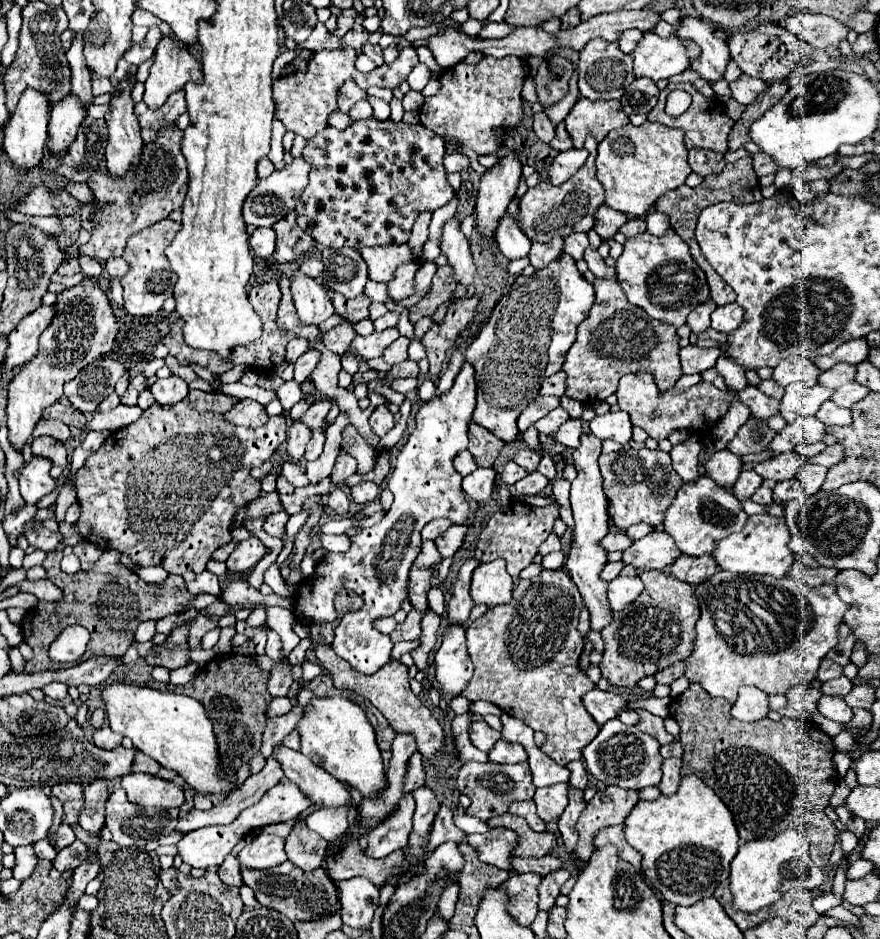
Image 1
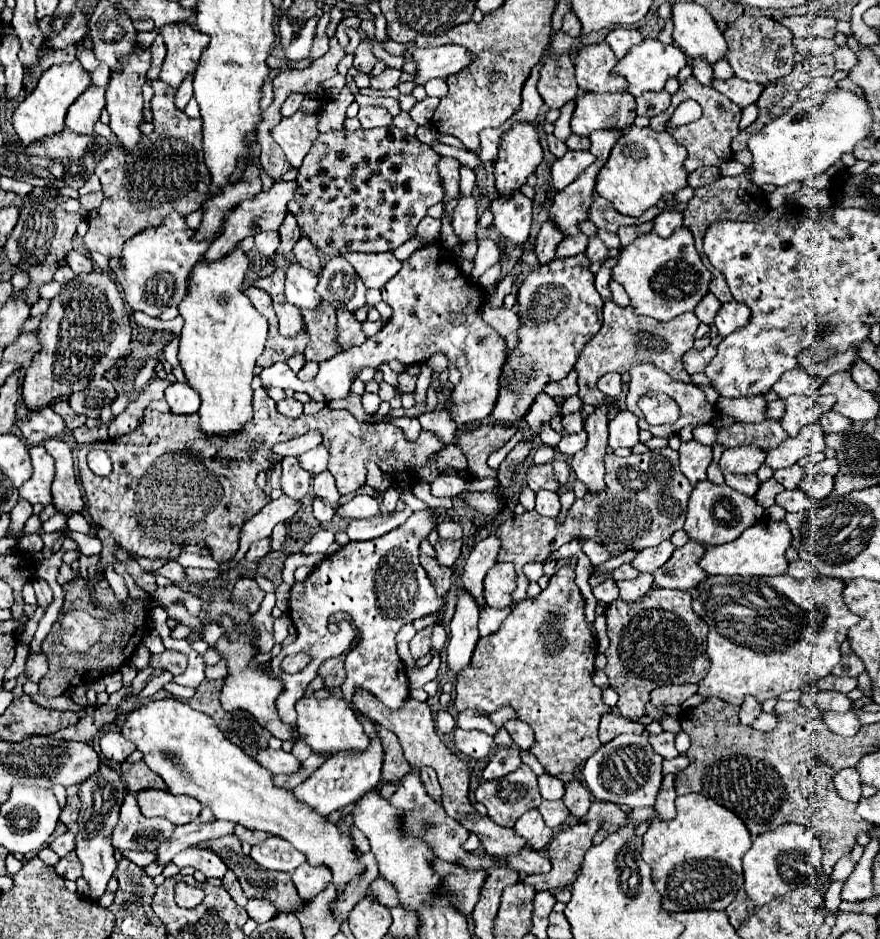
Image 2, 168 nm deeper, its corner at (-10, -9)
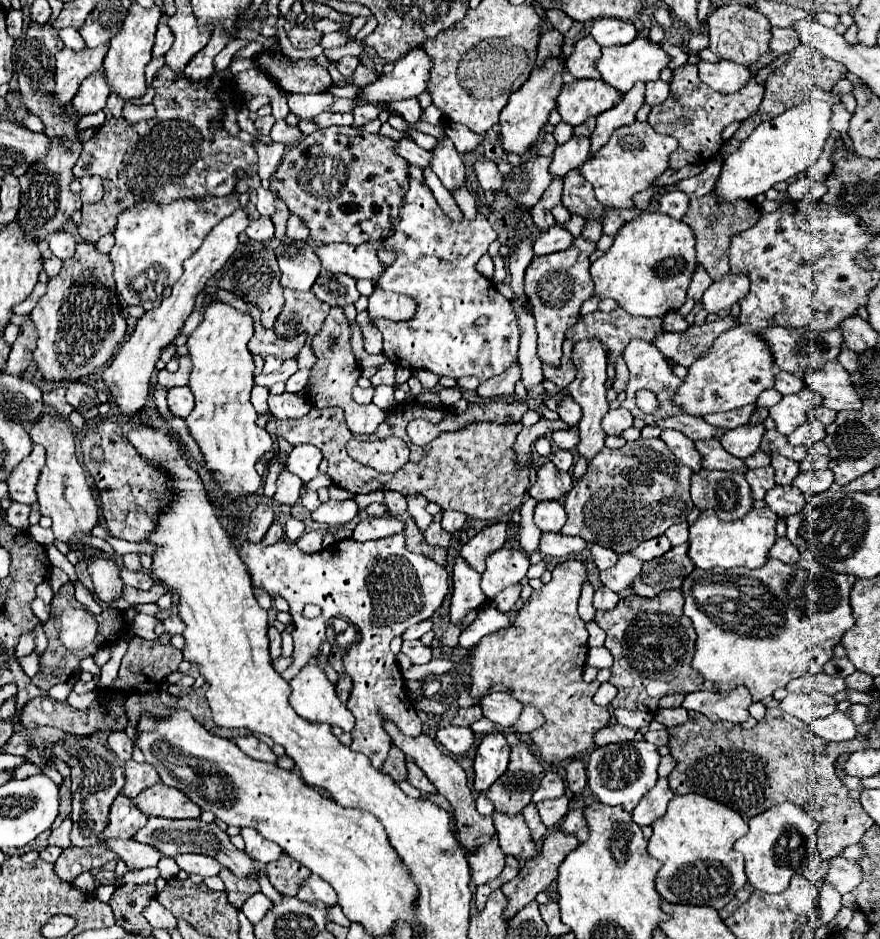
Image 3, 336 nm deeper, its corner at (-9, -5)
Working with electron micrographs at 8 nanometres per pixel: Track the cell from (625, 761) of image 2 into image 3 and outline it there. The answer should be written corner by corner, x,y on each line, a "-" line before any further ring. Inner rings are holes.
631,741
631,743
615,743
597,747
587,765
589,787
597,795
597,799
605,805
619,805
627,811
633,811
635,805
645,797
645,793
657,783
657,765
659,765
657,747
647,741

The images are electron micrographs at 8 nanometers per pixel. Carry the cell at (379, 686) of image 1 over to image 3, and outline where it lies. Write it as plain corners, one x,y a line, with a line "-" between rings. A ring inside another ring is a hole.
387,723
387,733
393,739
393,743
407,755
411,757
429,777
429,781
435,785
435,789
451,803
453,807
453,815
455,815
455,825
457,825
457,835
461,845
465,845
467,851
475,851
479,845
487,843
493,835
495,835
495,827
493,827
493,819
491,817
483,817
477,813
475,809
475,799
467,787
467,775
461,769
459,763
455,763
449,755
445,755
439,747
435,747
433,739
429,735
419,735
419,737
407,737
403,735
399,729
395,729
393,723

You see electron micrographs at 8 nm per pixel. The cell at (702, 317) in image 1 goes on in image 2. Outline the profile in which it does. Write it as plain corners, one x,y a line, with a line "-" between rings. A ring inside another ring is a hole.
708,293
708,295
700,301
700,305
696,305
696,311
694,311
694,313
696,313
696,317
698,317
702,323
712,325
718,309
720,309
720,301
716,301
716,297
714,297
712,293

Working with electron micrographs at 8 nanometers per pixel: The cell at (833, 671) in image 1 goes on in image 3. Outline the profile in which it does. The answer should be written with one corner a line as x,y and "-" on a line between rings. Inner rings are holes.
807,673
799,679
793,679
785,685
787,693
807,693
807,691
821,691
825,695
835,695
839,691
845,691
847,685
839,677
831,677
827,673

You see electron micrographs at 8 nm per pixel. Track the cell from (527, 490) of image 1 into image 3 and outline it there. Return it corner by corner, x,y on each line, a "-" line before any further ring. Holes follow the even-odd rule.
543,501
535,507
535,525
541,531
551,531
559,533
561,527
565,525
565,509
559,501

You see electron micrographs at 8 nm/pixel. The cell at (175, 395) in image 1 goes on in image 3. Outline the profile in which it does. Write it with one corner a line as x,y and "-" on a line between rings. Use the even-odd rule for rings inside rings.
171,387
167,393
167,403
175,417
185,419
193,411
193,393
189,387

